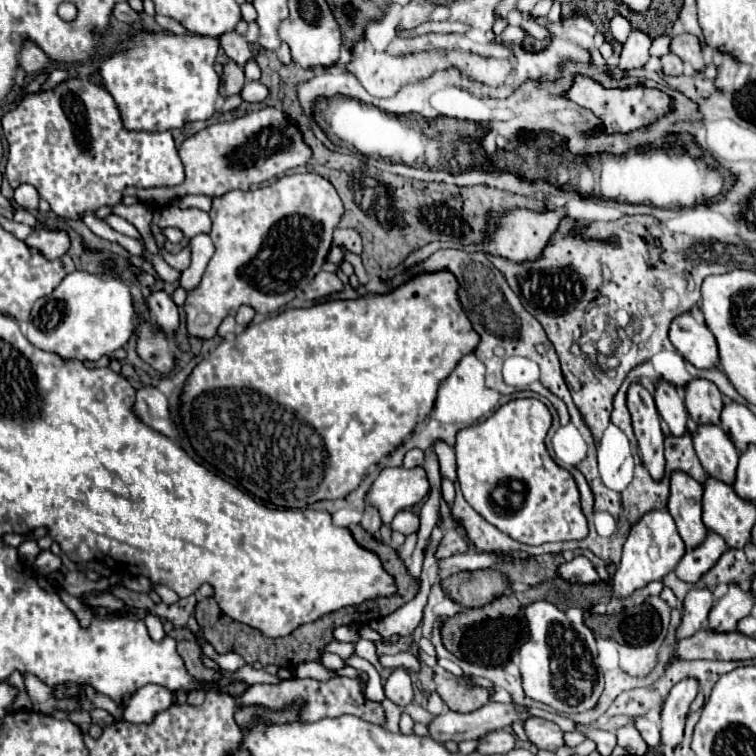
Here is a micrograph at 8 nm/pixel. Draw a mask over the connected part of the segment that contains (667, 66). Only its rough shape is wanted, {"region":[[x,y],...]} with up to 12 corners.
{"region":[[671,53],[661,57],[663,75],[681,75],[683,61]]}

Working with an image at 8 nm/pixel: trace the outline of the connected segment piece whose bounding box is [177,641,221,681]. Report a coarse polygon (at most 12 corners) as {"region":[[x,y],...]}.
{"region":[[179,641],[179,655],[191,675],[219,681],[221,671],[203,665],[201,647],[195,641]]}

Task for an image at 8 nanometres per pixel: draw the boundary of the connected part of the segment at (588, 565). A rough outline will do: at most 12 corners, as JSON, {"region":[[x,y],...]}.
{"region":[[587,557],[559,565],[569,583],[597,583],[599,575]]}

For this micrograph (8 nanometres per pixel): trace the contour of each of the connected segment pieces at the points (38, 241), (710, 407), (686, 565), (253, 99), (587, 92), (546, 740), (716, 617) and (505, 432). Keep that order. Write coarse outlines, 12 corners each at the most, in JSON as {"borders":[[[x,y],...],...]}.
{"borders":[[[37,227],[25,245],[53,261],[67,253],[63,231]],[[705,379],[685,387],[697,425],[719,425],[723,395]],[[709,533],[683,555],[675,573],[697,583],[719,561],[727,545]],[[245,83],[241,97],[259,103],[269,95],[263,83]],[[577,77],[567,97],[609,133],[633,131],[669,111],[659,89],[603,89]],[[527,717],[523,731],[537,749],[563,747],[563,731],[551,721]],[[741,587],[711,609],[707,627],[717,633],[735,631],[737,621],[755,605]],[[515,399],[461,429],[467,503],[527,545],[587,537],[551,413]]]}

